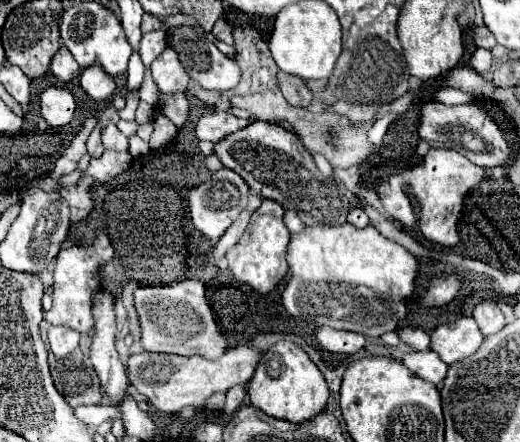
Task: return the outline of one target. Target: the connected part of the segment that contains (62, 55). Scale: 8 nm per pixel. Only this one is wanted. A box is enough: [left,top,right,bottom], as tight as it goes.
[50,47,80,81]

